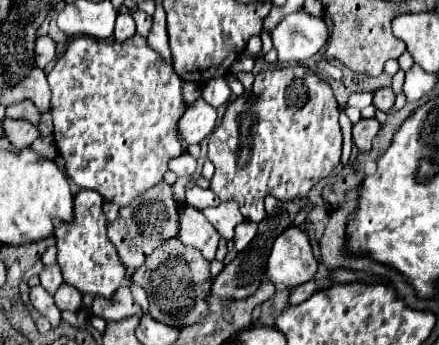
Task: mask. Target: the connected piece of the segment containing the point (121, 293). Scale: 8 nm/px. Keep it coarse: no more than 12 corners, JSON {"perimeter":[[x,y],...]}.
{"perimeter":[[128,285],[110,299],[94,297],[92,311],[106,321],[142,315]]}

